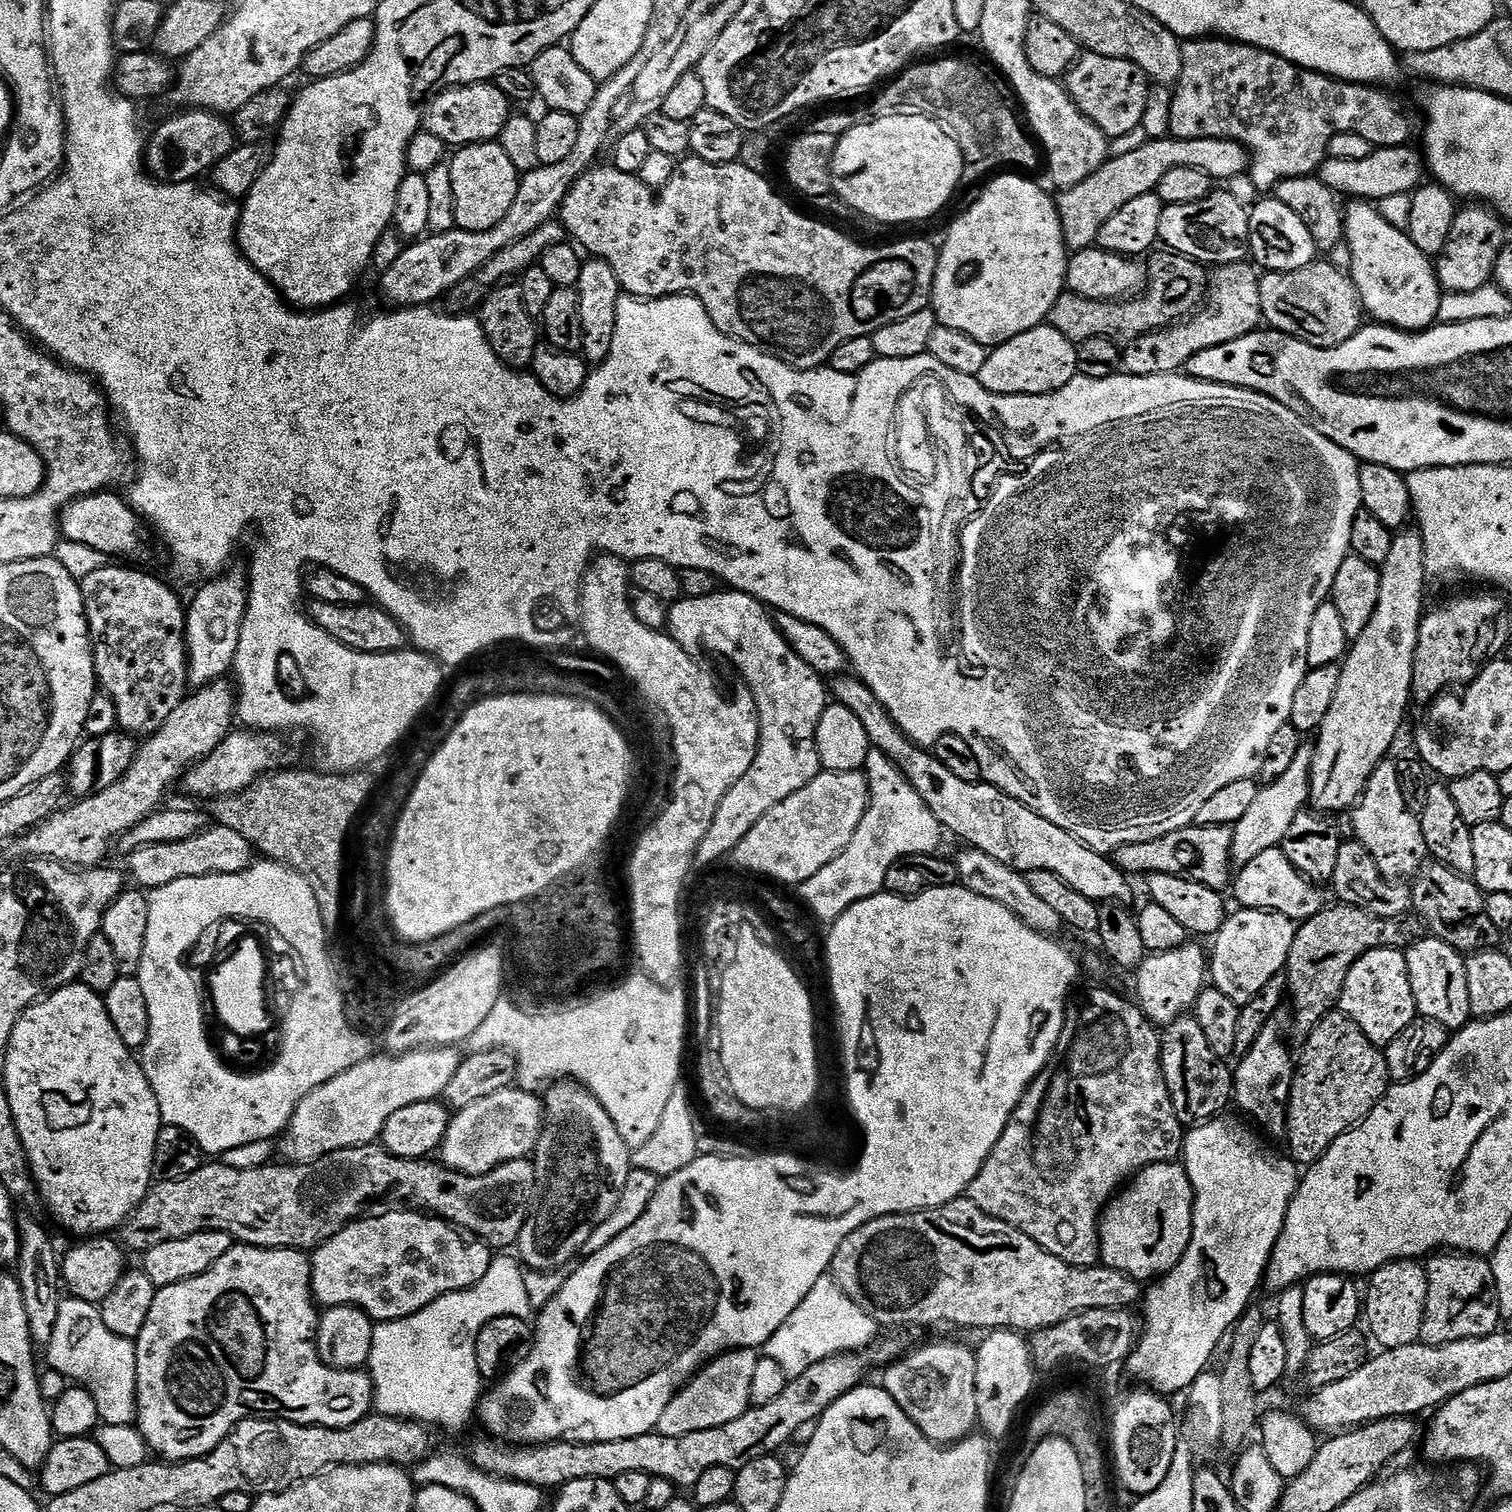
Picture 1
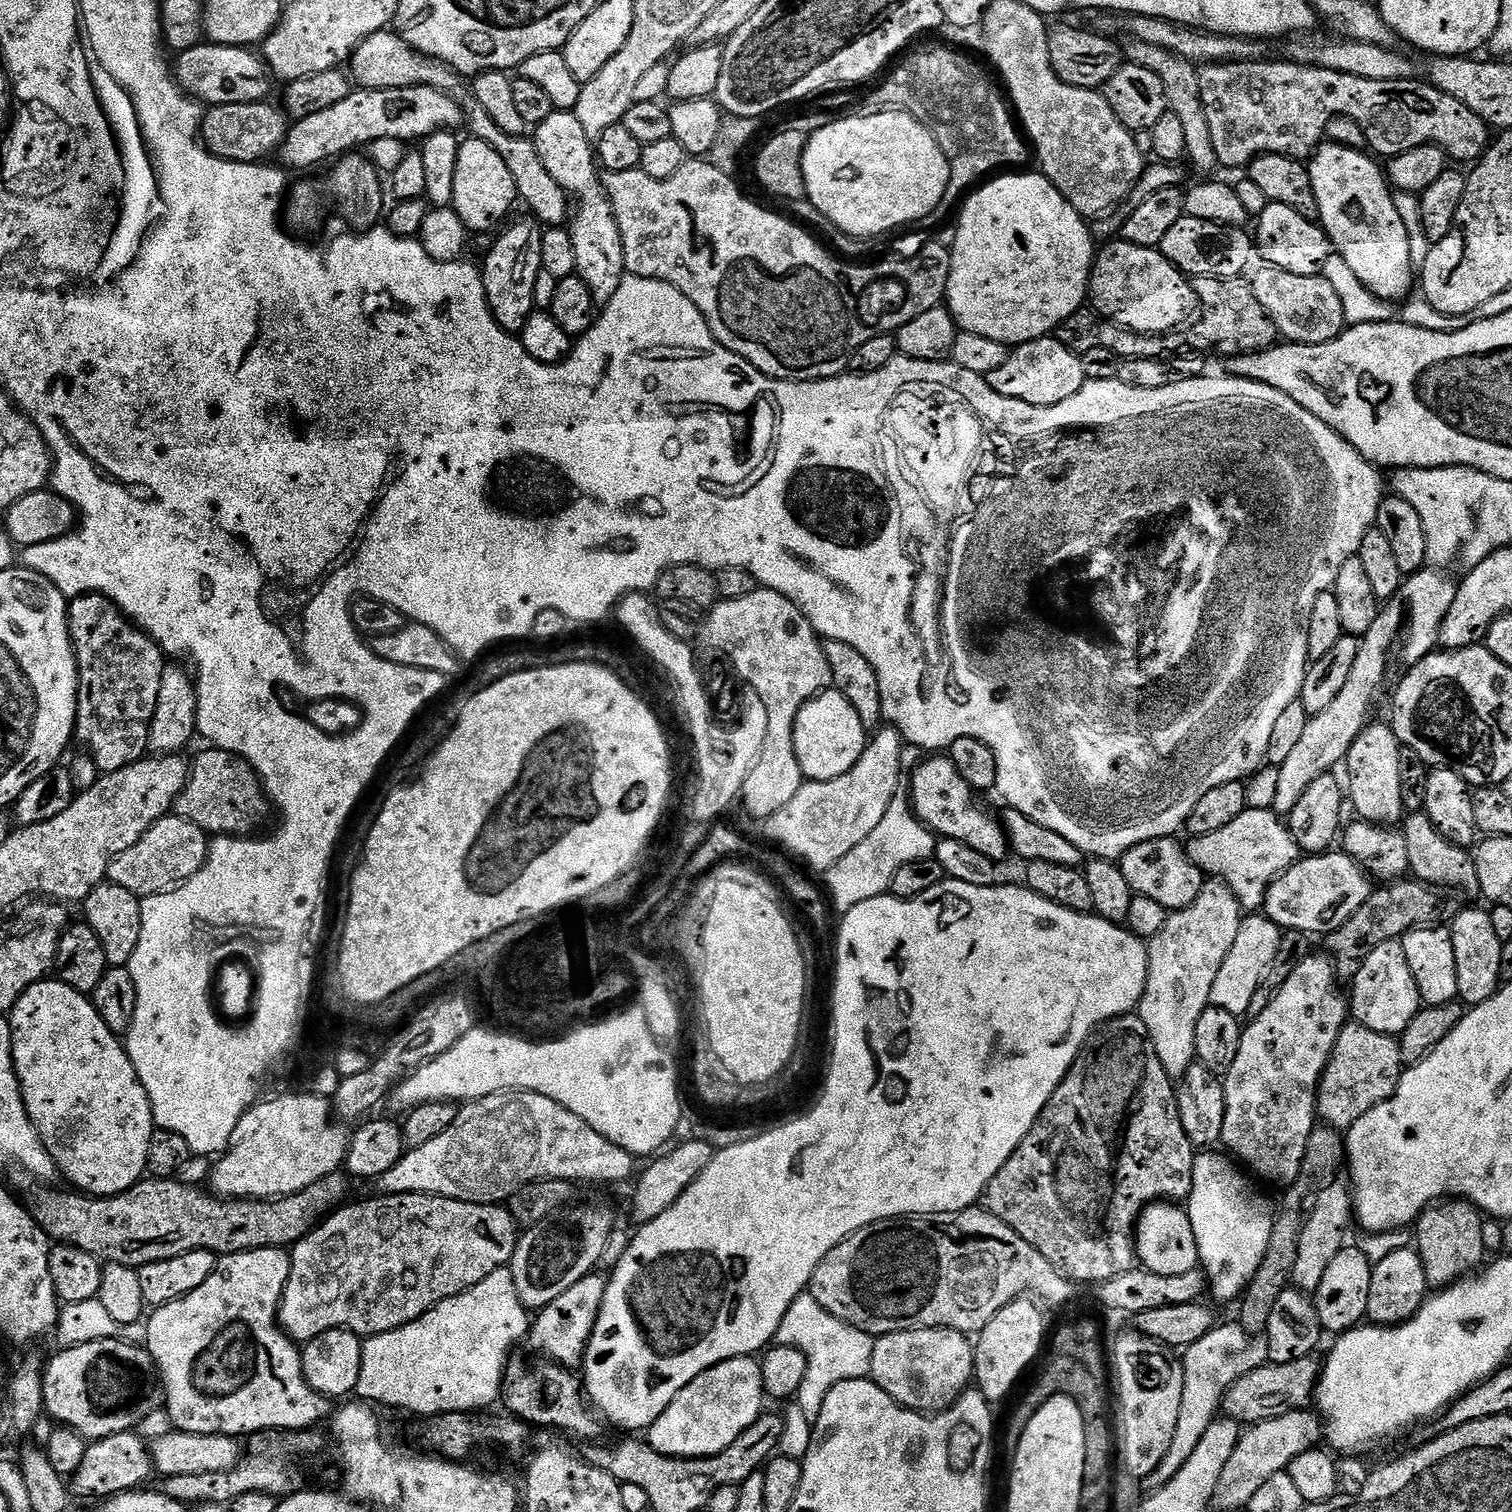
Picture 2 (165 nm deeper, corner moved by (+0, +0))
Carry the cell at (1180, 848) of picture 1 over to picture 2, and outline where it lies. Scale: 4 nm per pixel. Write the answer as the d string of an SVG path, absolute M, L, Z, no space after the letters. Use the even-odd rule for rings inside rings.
M1249 806L1234 818L1234 822L1222 826L1222 830L1191 837L1186 844L1190 862L1209 877L1219 878L1230 886L1241 909L1248 914L1256 914L1263 909L1269 886L1302 856L1287 823L1275 811L1265 808Z

